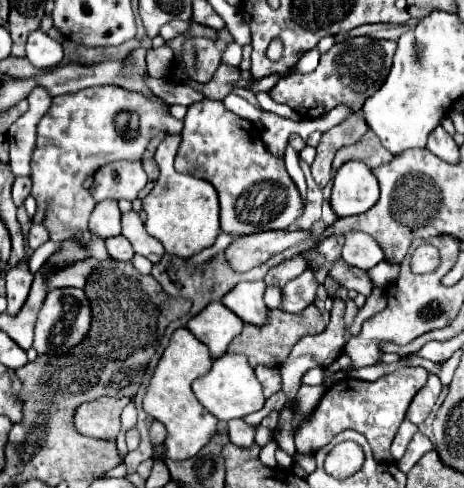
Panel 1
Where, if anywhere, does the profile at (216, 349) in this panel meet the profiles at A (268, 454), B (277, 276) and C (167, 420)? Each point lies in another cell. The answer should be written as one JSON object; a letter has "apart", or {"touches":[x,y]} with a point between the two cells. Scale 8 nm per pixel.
{"A":"apart","B":"apart","C":{"touches":[200,341]}}

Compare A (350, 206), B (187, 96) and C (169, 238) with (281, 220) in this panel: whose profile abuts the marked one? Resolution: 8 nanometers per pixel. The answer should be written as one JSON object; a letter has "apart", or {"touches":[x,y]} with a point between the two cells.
{"A":"apart","B":{"touches":[196,102]},"C":{"touches":[199,178]}}

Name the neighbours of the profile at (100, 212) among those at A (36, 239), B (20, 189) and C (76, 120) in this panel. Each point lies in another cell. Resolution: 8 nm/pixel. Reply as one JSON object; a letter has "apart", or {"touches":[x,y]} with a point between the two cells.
{"A":"apart","B":"apart","C":{"touches":[89,215]}}

